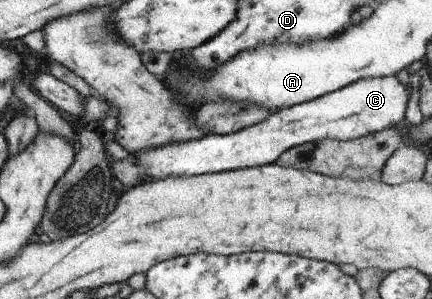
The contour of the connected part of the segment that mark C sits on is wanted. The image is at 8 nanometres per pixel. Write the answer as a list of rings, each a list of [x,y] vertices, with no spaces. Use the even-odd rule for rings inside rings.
[[[396,75],[368,77],[346,85],[338,91],[322,95],[312,101],[282,108],[258,125],[240,129],[238,133],[210,134],[198,141],[168,143],[164,147],[146,149],[136,153],[133,162],[144,169],[144,174],[153,180],[170,176],[190,177],[206,173],[239,170],[254,166],[268,165],[292,147],[314,143],[323,139],[348,141],[380,133],[396,127],[406,117],[410,99],[408,87]]]

